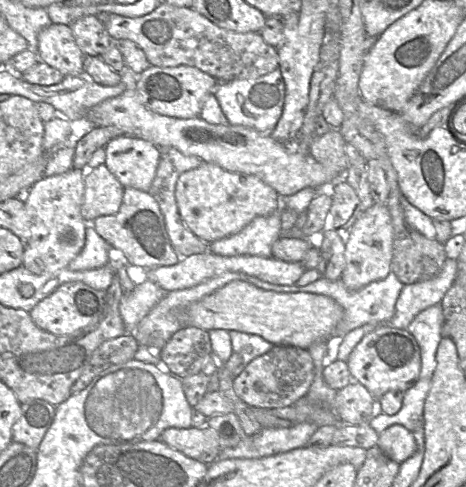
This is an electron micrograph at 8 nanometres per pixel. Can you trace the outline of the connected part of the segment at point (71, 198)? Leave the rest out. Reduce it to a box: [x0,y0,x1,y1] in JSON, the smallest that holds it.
[22,169,87,275]

